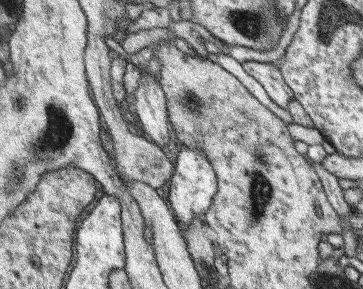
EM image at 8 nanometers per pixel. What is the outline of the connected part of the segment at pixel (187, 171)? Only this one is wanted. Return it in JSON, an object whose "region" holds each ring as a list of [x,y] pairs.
{"region":[[[184,145],[175,155],[173,164],[173,173],[169,177],[169,209],[179,228],[187,227],[196,218],[201,218],[202,214],[208,212],[209,207],[212,206],[218,190],[216,175],[203,151],[195,147]]]}

